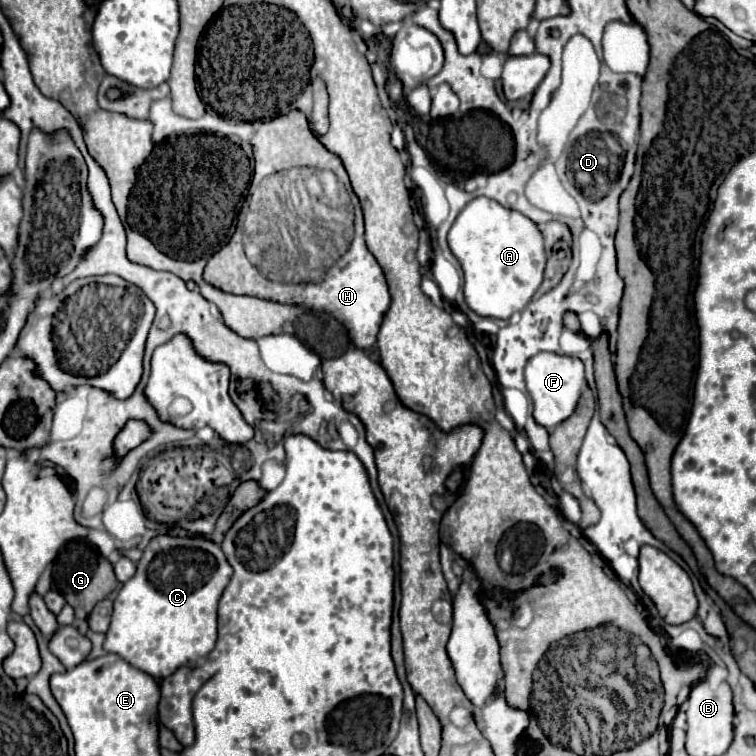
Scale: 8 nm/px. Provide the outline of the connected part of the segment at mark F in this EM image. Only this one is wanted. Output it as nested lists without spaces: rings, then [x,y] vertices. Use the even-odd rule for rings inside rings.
[[[548,352],[536,354],[528,360],[528,366],[524,368],[524,378],[534,404],[534,420],[544,428],[556,428],[560,422],[572,416],[580,398],[580,390],[586,384],[582,360]]]

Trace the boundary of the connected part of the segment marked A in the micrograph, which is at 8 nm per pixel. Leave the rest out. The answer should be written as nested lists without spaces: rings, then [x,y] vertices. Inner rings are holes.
[[[478,196],[472,202],[468,202],[448,232],[448,246],[464,270],[466,304],[478,316],[508,320],[514,312],[524,310],[524,306],[530,302],[530,298],[542,284],[546,252],[544,252],[544,240],[542,240],[540,230],[536,228],[536,224],[530,218],[526,218],[524,214],[520,214],[516,210],[504,208],[496,200]]]

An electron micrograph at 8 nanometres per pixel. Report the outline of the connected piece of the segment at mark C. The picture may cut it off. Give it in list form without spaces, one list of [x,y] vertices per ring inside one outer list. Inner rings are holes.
[[[156,536],[146,546],[136,574],[122,584],[116,600],[112,622],[106,632],[104,650],[122,656],[134,668],[150,674],[152,678],[166,678],[176,666],[196,666],[198,658],[204,658],[216,644],[216,608],[218,600],[232,578],[232,568],[226,562],[224,552],[214,542],[192,536]]]

